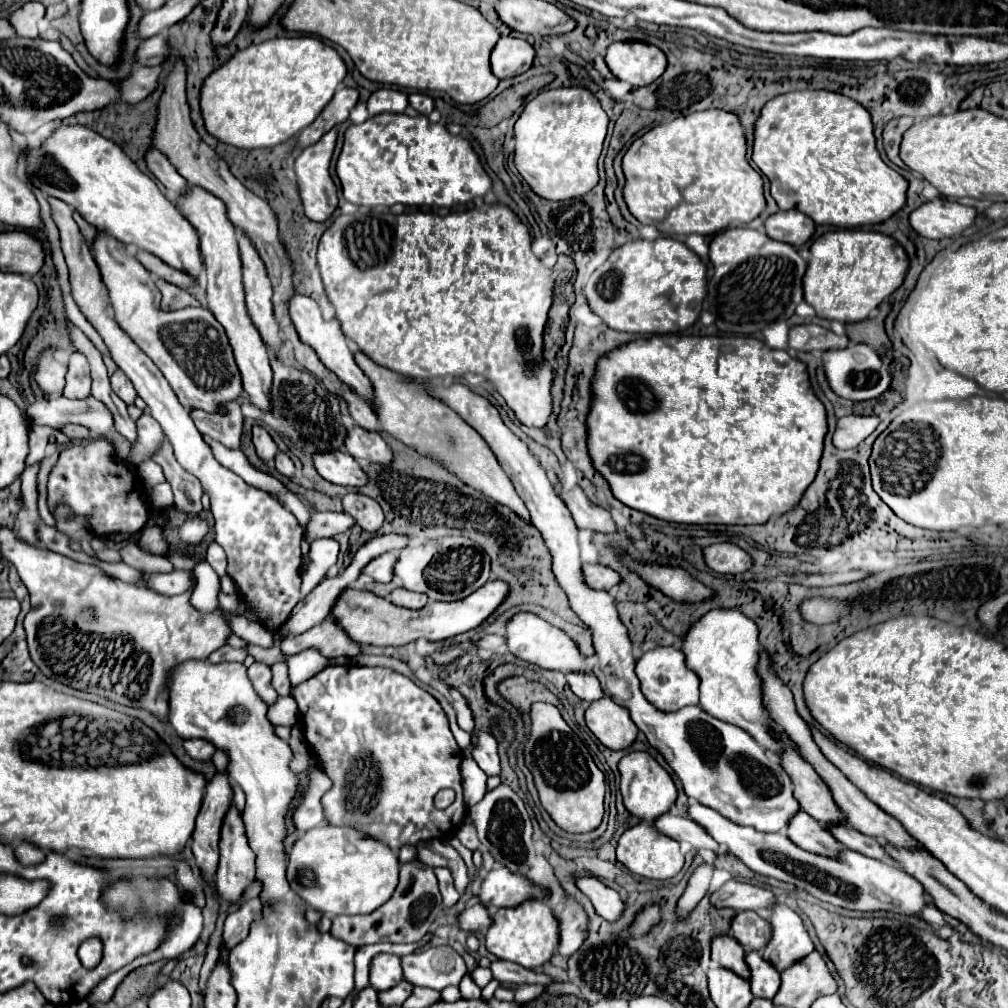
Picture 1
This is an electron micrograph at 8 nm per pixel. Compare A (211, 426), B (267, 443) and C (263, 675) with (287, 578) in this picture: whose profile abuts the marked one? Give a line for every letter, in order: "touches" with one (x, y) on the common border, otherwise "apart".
A: touches (193, 423)
B: apart
C: apart

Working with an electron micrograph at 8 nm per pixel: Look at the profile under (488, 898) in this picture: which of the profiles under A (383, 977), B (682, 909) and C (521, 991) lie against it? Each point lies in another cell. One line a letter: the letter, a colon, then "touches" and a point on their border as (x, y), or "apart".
A: apart
B: apart
C: apart

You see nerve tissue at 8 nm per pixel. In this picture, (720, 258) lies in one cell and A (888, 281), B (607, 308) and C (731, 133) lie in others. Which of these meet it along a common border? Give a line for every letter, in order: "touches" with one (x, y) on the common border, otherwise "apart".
A: touches (802, 281)
B: touches (706, 294)
C: touches (729, 227)

